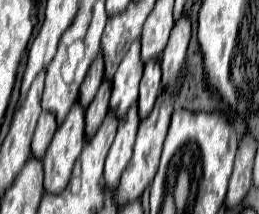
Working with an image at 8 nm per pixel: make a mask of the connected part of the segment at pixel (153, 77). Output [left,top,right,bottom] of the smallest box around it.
[138,57,162,119]

